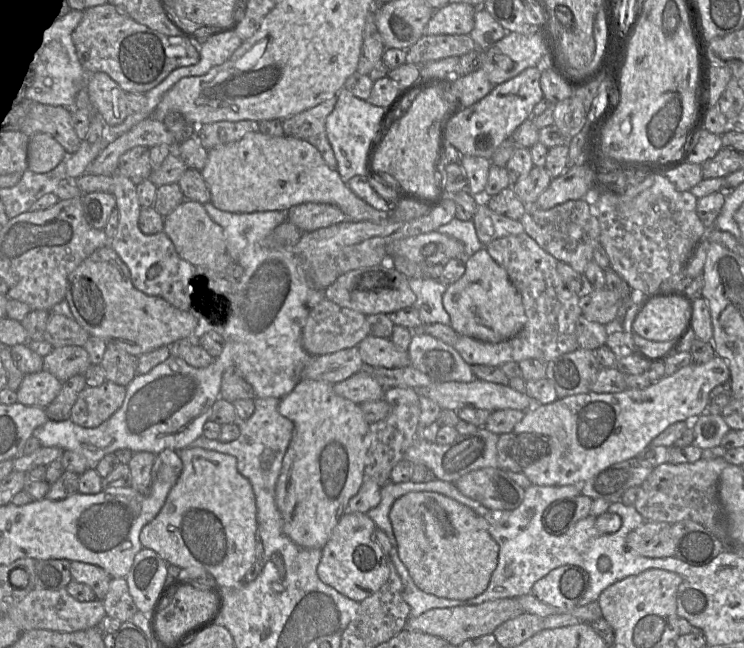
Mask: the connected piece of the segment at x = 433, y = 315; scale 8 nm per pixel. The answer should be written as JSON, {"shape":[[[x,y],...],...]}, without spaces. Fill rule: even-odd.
{"shape":[[[411,278],[409,285],[416,295],[413,306],[419,311],[422,323],[451,325],[450,316],[443,306],[447,286],[432,278]]]}

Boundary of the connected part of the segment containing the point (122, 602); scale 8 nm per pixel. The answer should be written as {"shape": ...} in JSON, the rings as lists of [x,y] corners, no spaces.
{"shape":[[[112,578],[109,590],[103,599],[106,615],[121,622],[131,621],[138,612],[125,578]]]}

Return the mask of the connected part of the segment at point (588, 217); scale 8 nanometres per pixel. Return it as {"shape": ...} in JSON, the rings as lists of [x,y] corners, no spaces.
{"shape":[[[585,199],[570,200],[555,207],[542,210],[534,206],[528,206],[527,211],[520,219],[524,232],[526,232],[547,253],[558,261],[569,264],[575,271],[584,274],[587,264],[593,260],[594,248],[600,244],[600,226],[595,211]]]}

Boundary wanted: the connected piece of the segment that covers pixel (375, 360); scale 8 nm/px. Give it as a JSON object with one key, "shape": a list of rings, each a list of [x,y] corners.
{"shape":[[[367,336],[357,346],[365,367],[393,369],[410,365],[408,352],[397,348],[391,339]]]}

